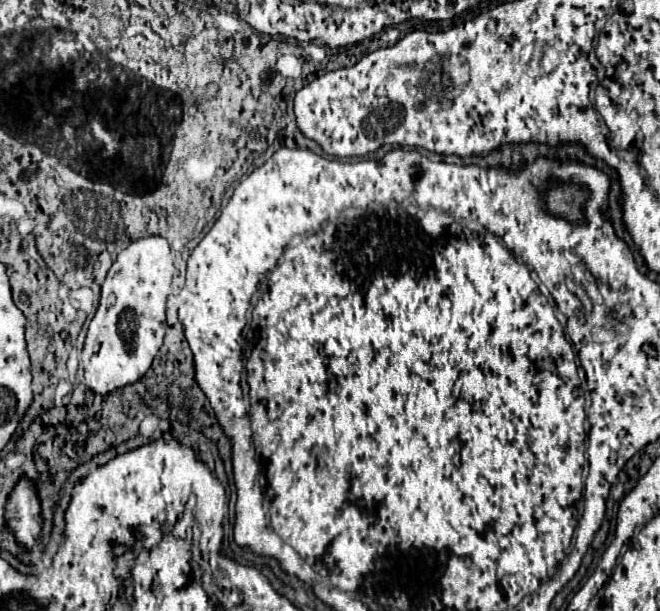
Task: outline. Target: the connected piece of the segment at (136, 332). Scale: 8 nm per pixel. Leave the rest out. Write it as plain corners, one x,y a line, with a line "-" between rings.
161,235
133,241
113,261
101,285
101,301
91,319
81,357
85,383
95,393
107,395
117,387
135,383
151,367
165,337
165,301
171,293
173,271
169,243

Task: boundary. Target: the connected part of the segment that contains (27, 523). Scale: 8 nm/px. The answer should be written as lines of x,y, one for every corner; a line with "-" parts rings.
21,479
7,499
5,507
7,523
19,543
33,547
33,541
41,531
41,507
31,481

